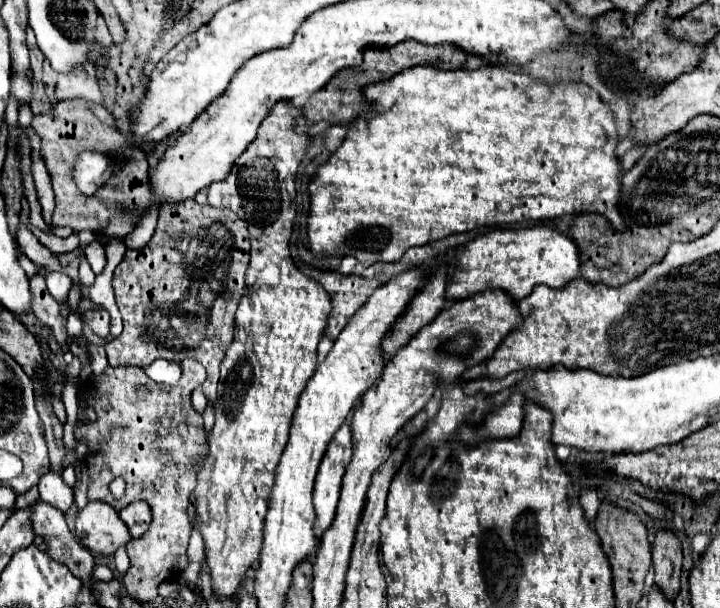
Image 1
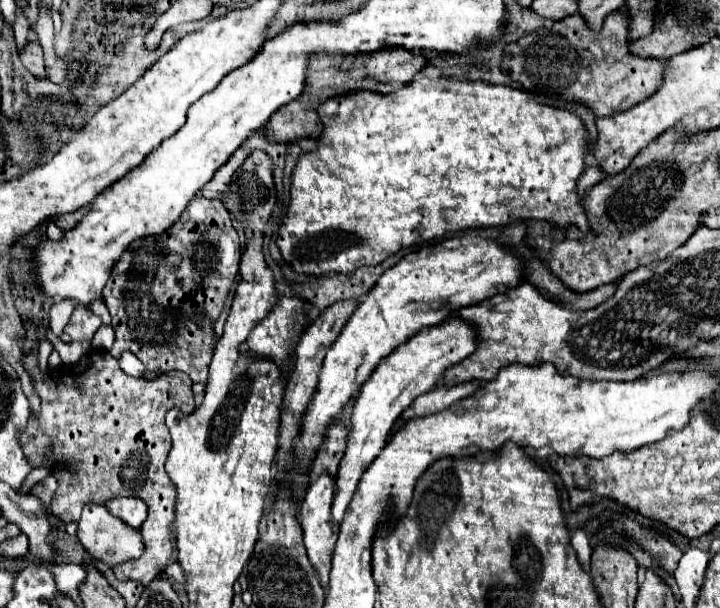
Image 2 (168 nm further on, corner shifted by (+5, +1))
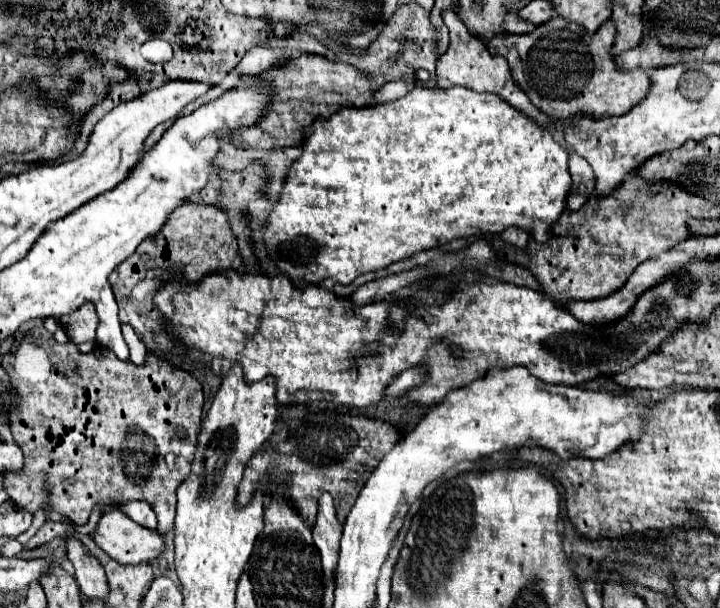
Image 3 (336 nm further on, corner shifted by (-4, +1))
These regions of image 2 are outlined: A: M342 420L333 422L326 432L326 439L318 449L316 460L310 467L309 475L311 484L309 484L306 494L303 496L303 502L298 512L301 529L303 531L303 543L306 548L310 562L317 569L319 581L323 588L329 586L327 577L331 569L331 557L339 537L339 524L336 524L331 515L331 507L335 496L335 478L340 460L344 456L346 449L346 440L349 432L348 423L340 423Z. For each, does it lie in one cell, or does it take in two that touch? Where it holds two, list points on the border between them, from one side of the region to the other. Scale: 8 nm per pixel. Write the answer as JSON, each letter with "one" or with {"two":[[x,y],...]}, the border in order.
{"A":{"two":[[334,478],[325,471],[321,472],[311,482]]}}

